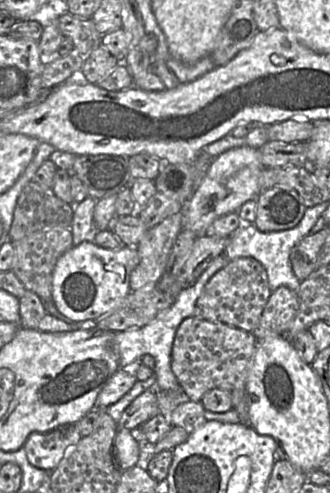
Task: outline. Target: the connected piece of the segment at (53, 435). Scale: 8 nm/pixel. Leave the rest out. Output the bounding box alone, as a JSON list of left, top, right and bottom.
[24,424,82,472]

